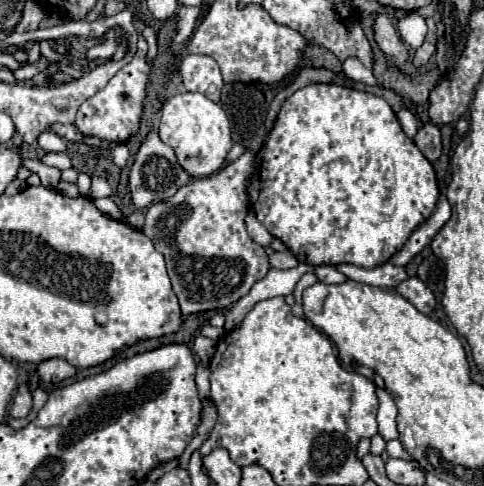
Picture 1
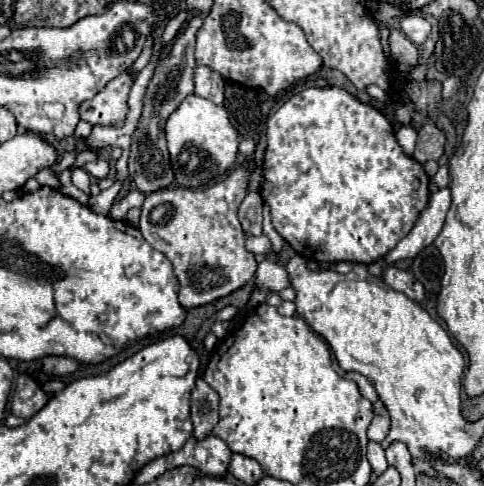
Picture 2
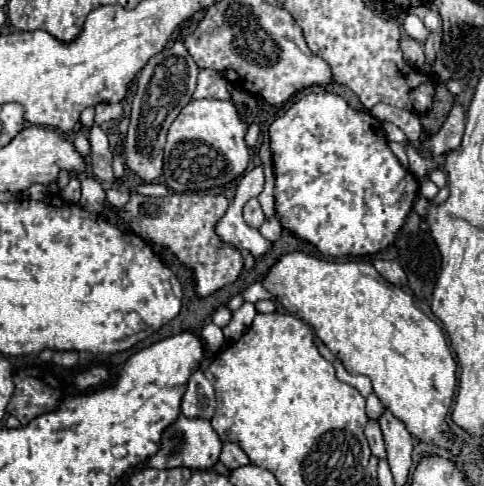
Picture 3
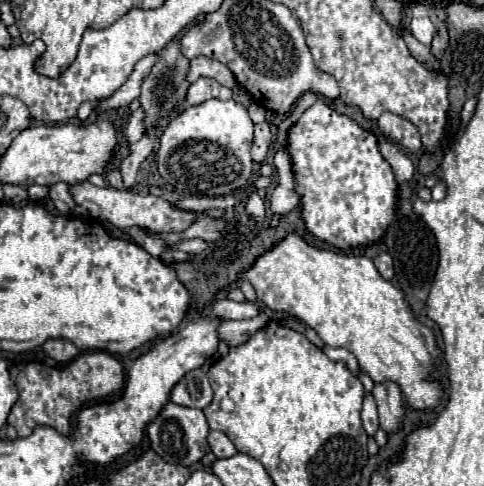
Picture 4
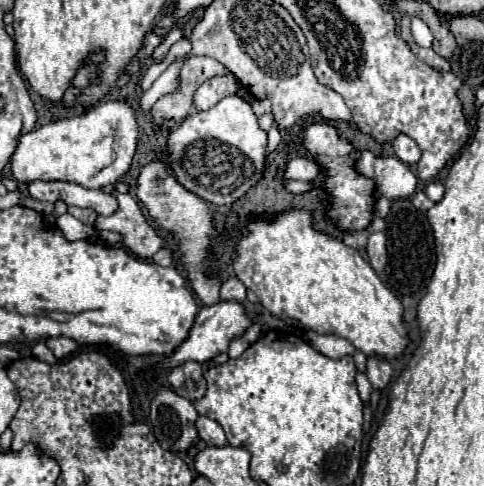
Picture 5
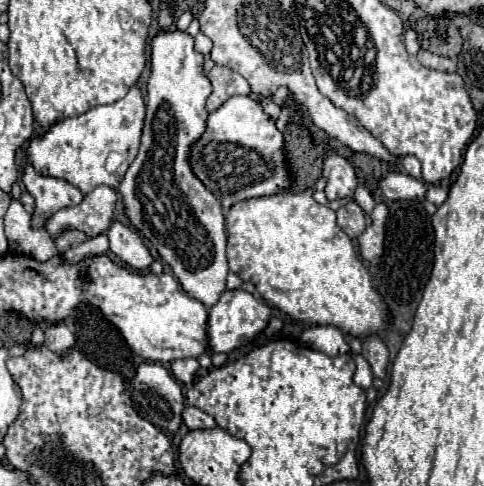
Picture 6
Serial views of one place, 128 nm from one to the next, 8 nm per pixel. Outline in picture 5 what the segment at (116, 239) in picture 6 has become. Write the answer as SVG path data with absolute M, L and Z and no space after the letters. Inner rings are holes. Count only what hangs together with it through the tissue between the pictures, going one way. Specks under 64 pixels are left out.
M116 192L116 198L118 198L118 204L120 204L118 212L112 214L112 216L100 216L100 218L96 220L96 228L98 228L98 230L114 230L114 232L120 232L120 234L124 236L124 246L126 246L132 254L136 254L138 258L152 258L152 256L164 246L166 240L164 240L164 238L160 236L160 232L152 226L152 222L142 214L138 202L136 202L130 194L120 194L120 192Z

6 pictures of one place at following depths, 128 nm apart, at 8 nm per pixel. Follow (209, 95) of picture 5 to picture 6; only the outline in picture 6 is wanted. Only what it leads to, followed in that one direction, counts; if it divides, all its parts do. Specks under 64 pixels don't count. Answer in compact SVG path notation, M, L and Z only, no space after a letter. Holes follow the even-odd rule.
M214 66L208 74L208 80L212 84L212 94L206 100L206 110L212 112L220 104L224 104L230 96L236 94L250 94L248 82L232 68L226 66Z

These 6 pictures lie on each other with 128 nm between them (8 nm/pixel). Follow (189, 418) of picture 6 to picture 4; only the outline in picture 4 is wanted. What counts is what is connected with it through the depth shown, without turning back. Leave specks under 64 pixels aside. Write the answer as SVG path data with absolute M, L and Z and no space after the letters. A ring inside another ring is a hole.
M212 430L208 434L208 444L210 444L210 448L212 448L212 452L214 452L216 458L230 458L230 456L234 456L238 452L224 432Z

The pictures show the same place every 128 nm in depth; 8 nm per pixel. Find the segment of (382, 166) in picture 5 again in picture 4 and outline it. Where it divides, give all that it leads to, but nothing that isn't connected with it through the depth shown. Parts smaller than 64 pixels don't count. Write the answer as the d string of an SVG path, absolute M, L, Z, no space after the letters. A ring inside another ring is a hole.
M380 142L380 152L382 152L382 156L390 162L392 170L394 170L394 174L396 174L398 184L404 182L404 180L412 180L412 176L414 176L414 164L412 164L412 160L410 160L404 152L400 152L400 150L398 150L394 144L390 144L390 142Z

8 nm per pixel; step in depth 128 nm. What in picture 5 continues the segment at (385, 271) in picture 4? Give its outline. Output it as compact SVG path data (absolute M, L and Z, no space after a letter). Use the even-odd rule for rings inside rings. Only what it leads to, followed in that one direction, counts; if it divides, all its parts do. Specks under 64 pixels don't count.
M372 232L370 238L368 238L368 258L370 258L370 264L376 272L382 272L388 264L388 256L386 256L386 236L384 232Z

